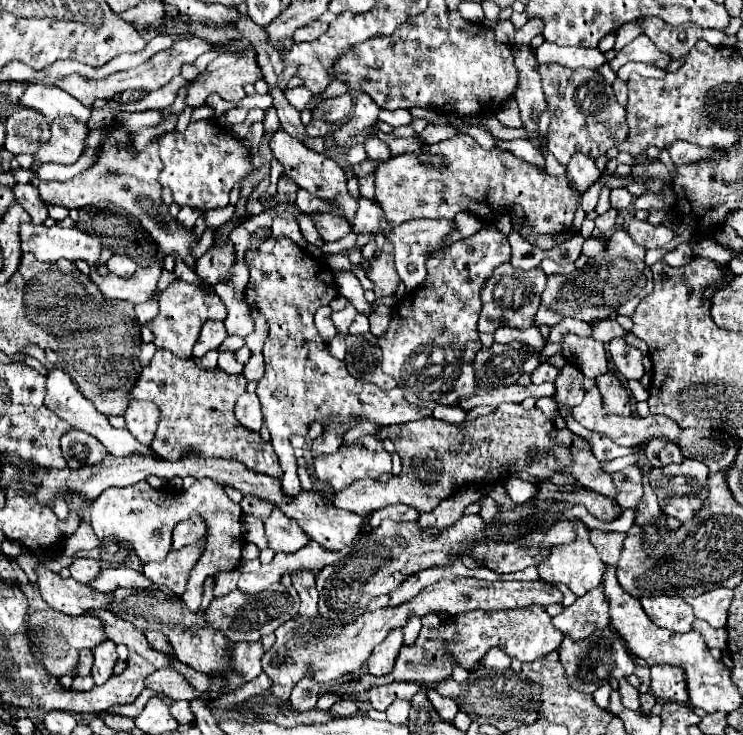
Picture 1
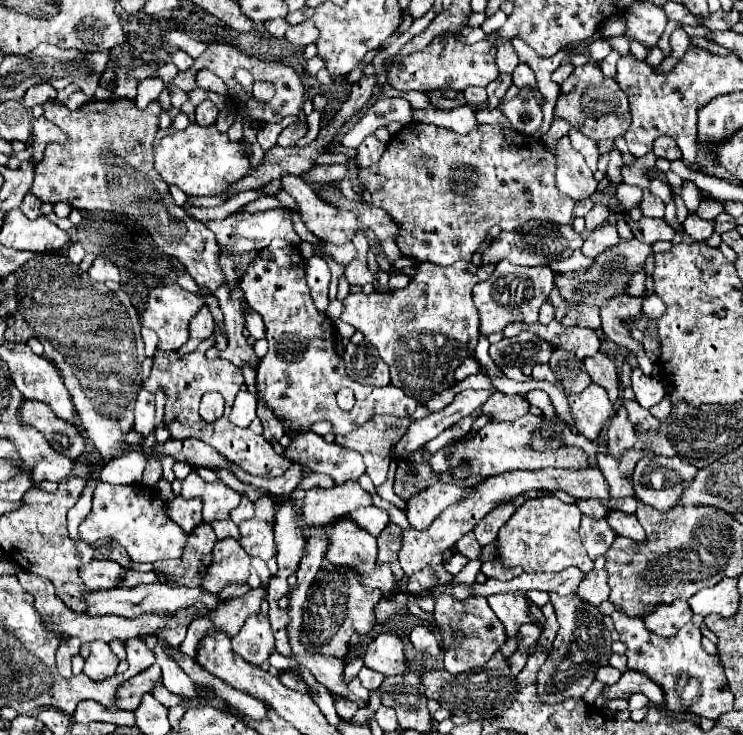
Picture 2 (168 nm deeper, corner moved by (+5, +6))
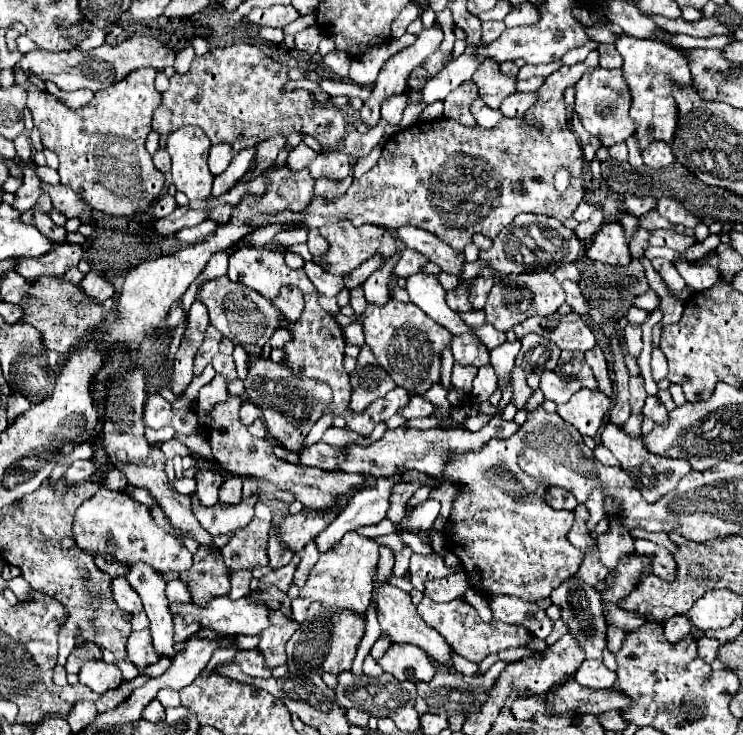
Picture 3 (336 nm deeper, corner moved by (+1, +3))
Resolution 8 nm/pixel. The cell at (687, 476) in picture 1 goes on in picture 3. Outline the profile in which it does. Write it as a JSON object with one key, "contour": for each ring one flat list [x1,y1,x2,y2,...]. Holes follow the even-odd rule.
{"contour":[[610,422,606,424,606,428,602,432,602,444,606,448,610,448,612,454,620,460,622,468,628,472,628,476,632,478,634,486,640,490,640,494,644,496,646,502,656,502,662,496,666,496,692,470,692,466,688,464,688,460,664,458,664,456,658,456,658,454,650,454,648,450,644,450,642,438,628,438,622,428,614,428,614,424,610,424]]}

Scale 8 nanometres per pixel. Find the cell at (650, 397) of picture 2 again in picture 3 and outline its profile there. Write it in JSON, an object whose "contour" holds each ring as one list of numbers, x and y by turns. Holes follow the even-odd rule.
{"contour":[[648,396,644,404,644,416,650,416,656,424,664,424,668,420,668,412,658,396]]}

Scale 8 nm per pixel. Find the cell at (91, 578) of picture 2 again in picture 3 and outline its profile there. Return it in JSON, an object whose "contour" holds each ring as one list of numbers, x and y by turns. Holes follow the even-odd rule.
{"contour":[[124,576,110,580,110,592,112,592,112,598,118,604,118,608,122,608,124,612,134,614,134,612,142,610,142,600,140,600,138,592,134,592,134,588,130,588,130,582]]}

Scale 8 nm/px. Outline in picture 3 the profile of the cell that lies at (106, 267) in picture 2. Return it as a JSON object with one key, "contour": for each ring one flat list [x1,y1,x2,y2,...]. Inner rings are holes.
{"contour":[[88,272,80,282,80,288,84,288,84,292,98,302,104,302,106,298,114,296,114,286,98,272]]}

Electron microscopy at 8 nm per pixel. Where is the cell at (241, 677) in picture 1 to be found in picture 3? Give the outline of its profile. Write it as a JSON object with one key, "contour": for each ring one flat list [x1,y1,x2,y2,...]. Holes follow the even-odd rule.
{"contour":[[270,610,268,618,270,626,260,632,258,652,264,656,266,668,272,670,286,662,286,642,296,632,298,622,292,622,280,610]]}

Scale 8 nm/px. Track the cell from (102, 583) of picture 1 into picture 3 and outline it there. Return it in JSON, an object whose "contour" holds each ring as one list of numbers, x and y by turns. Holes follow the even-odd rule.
{"contour":[[172,578,166,582,166,598,168,598,168,602,174,602,174,600,186,602,186,600,190,600,190,592,178,578]]}

